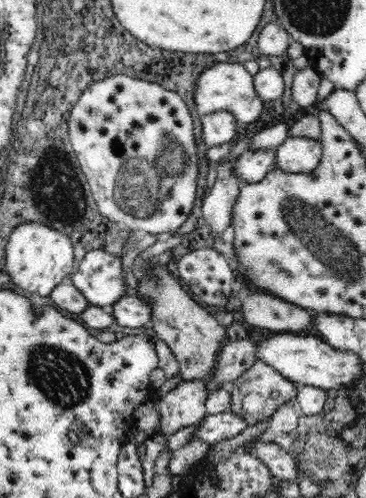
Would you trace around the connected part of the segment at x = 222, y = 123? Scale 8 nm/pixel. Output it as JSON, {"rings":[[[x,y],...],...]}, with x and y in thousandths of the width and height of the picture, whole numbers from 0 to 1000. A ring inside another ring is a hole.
{"rings":[[[596,221],[579,229],[563,229],[546,237],[552,241],[552,281],[568,297],[579,293],[601,293],[617,285],[639,285],[645,273],[645,233],[617,225],[617,221]]]}

